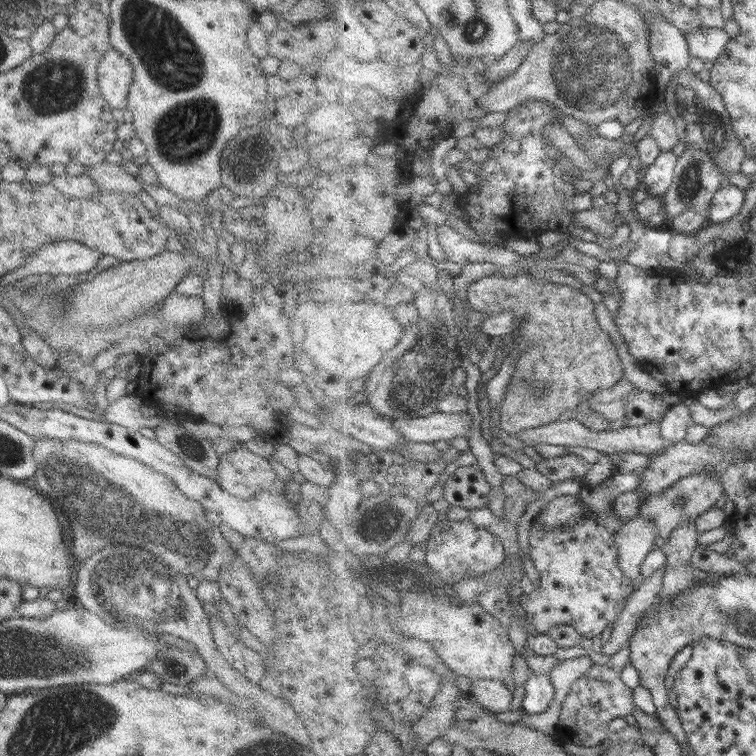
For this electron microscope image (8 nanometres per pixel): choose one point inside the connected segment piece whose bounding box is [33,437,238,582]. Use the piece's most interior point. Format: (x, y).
(108, 499)

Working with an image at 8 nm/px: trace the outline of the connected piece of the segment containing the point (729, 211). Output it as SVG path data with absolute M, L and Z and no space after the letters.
M723 184L710 204L710 223L726 223L733 216L737 216L739 210L743 208L743 200L745 200L744 190L735 185Z

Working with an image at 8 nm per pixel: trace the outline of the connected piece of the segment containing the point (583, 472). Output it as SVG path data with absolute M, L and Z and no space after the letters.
M562 455L550 460L537 460L538 471L551 482L557 484L561 481L591 475L593 464L581 456Z

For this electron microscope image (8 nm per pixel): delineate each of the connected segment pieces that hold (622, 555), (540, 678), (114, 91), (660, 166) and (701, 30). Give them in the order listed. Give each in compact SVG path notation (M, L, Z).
M635 517L625 523L624 527L614 536L614 542L616 542L619 551L618 567L621 568L629 582L629 590L636 588L636 584L644 578L643 573L641 573L643 562L656 548L659 531L658 524L651 517Z
M549 673L528 676L524 682L525 699L522 702L523 712L526 714L539 714L547 712L555 698L555 686L551 682Z
M113 47L106 50L97 64L99 93L111 108L127 109L127 93L133 79L131 63Z
M662 151L658 159L646 169L641 185L649 196L662 196L671 188L677 161L678 157L672 151Z
M699 27L690 32L686 39L693 56L717 62L732 38L724 28Z

